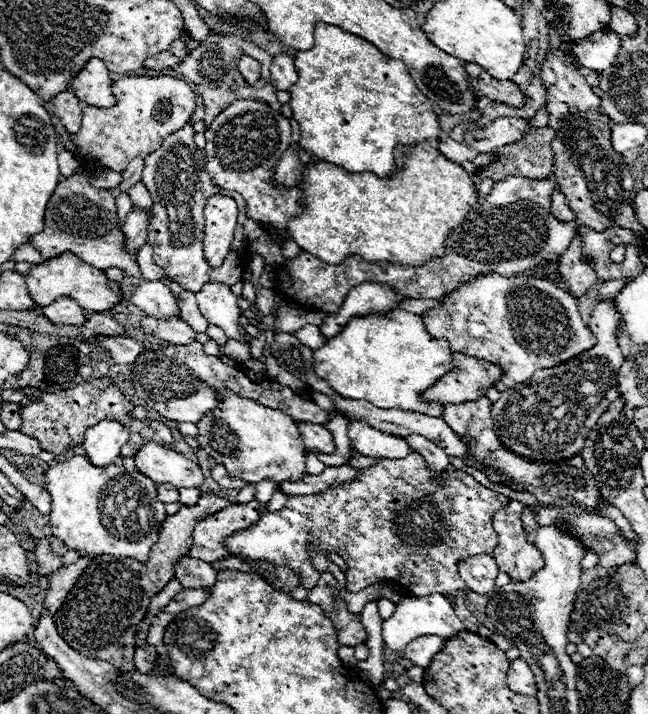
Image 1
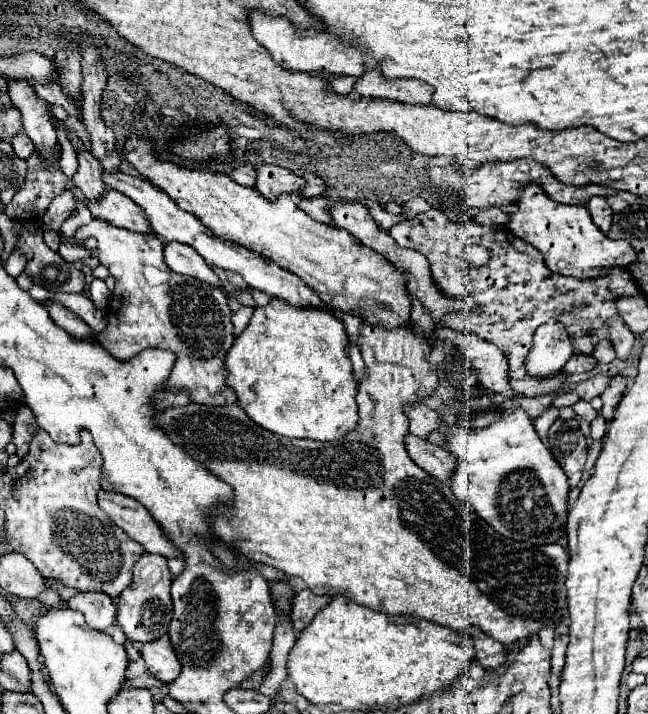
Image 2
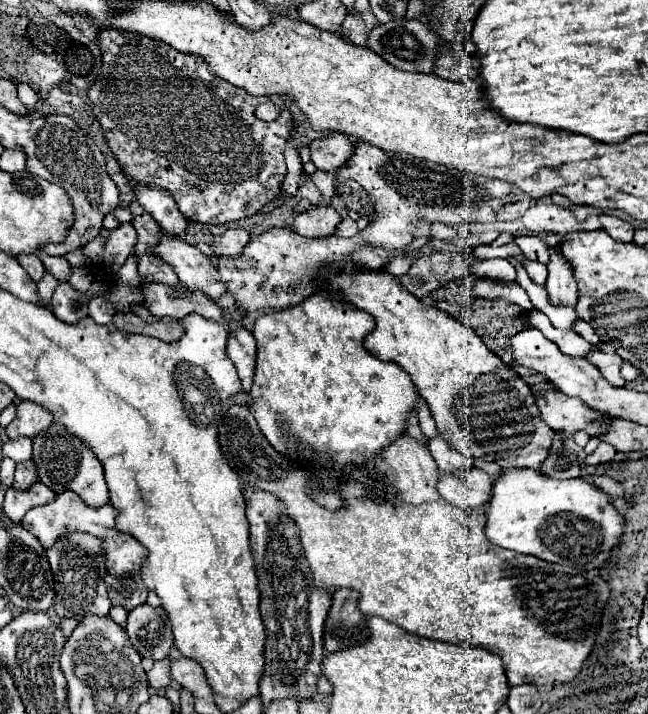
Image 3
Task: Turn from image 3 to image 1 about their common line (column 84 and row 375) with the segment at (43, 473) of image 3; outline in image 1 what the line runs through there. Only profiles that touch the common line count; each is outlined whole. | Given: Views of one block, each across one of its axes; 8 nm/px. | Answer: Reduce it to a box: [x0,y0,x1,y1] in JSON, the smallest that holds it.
[422,354,502,404]

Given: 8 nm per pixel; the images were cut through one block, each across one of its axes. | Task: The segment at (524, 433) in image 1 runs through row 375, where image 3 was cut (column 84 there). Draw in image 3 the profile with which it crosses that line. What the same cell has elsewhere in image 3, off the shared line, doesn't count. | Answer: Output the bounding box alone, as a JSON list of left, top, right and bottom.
[46,534,112,620]

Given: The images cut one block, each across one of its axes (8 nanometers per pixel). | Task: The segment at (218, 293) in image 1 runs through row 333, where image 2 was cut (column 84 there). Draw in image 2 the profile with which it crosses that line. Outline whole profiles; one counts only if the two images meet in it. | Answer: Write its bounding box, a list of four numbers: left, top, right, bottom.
[74,218,236,406]

